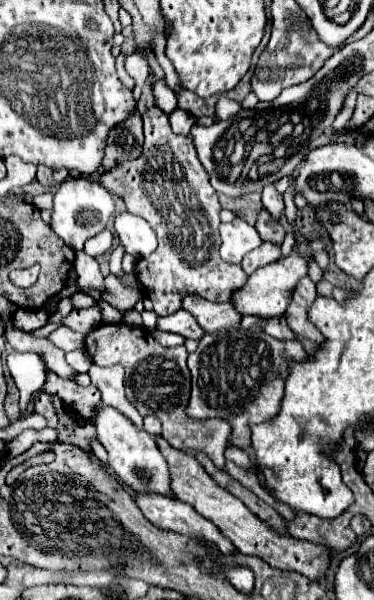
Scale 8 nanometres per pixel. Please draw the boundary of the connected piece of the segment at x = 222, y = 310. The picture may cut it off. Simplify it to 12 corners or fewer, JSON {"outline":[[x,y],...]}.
{"outline":[[185,297],[183,309],[207,331],[239,329],[243,315],[233,303]]}

